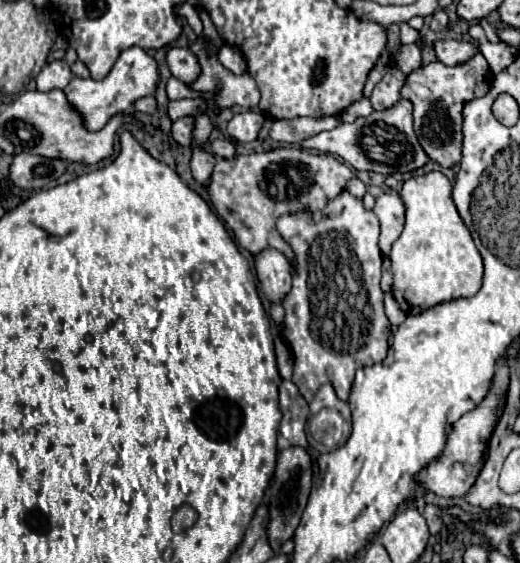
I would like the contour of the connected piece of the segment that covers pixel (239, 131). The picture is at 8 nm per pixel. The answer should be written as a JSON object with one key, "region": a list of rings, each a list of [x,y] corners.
{"region":[[[253,110],[241,112],[231,118],[227,132],[237,142],[253,142],[253,140],[257,140],[257,136],[263,128],[263,122],[265,122],[265,116],[261,112],[253,112]]]}

